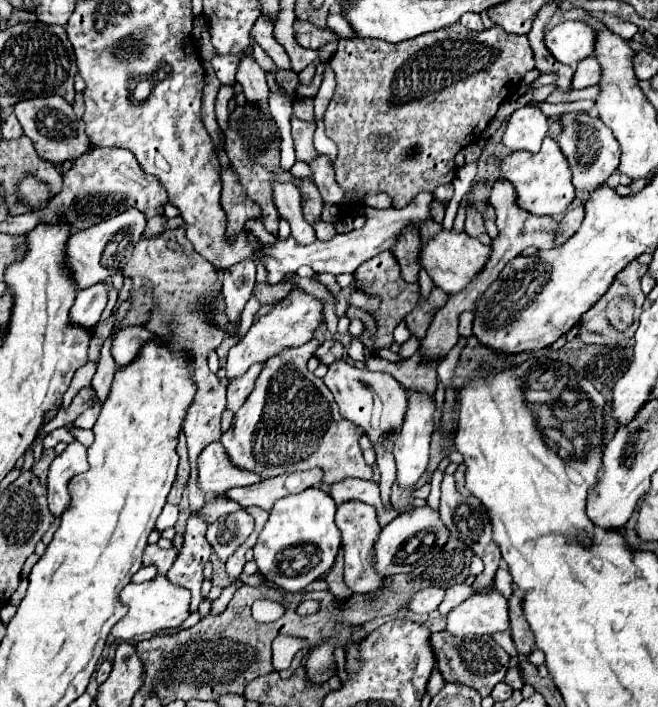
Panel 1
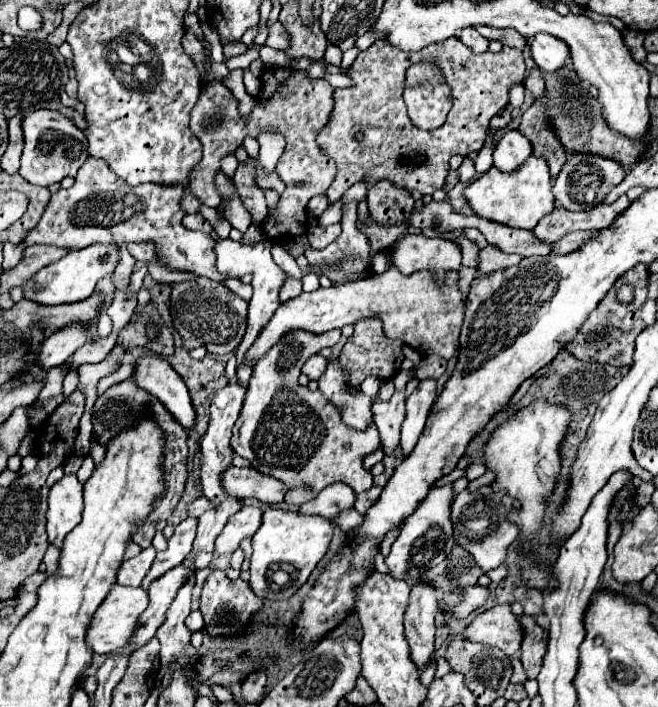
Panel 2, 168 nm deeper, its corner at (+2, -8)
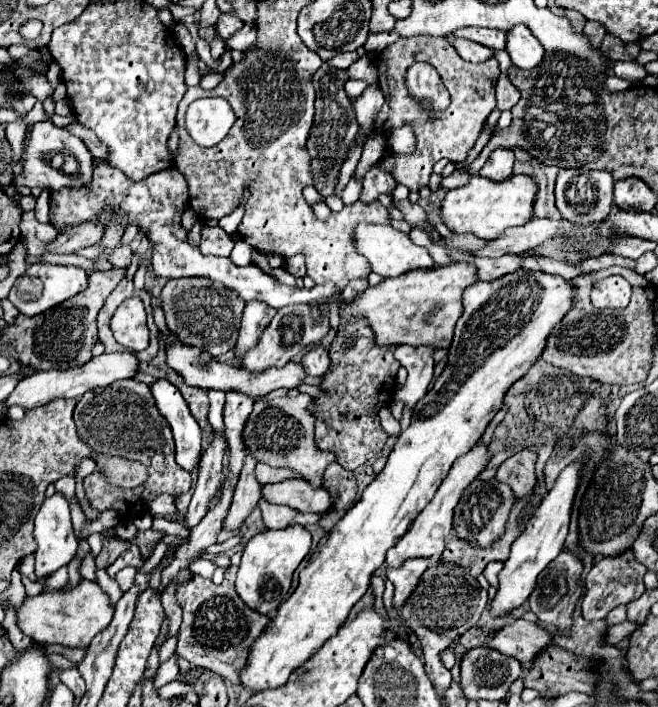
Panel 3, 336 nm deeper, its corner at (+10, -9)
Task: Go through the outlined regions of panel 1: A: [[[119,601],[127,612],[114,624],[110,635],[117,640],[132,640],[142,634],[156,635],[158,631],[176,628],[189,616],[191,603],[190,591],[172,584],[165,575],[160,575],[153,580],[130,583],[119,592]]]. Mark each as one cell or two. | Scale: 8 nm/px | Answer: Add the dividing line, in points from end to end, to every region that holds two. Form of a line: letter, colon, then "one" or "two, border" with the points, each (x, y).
A: one

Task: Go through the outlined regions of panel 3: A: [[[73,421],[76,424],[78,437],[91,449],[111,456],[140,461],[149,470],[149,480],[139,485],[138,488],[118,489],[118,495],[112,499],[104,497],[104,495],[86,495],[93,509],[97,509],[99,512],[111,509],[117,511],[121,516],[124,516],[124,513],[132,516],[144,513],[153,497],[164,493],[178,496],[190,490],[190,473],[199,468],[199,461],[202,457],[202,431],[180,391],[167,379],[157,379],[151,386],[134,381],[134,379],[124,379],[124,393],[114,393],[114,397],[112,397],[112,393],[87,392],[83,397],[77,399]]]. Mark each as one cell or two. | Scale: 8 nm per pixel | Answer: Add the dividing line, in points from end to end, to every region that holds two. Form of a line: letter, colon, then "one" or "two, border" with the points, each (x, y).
A: two, border (151, 386), (156, 408), (171, 430), (174, 460), (189, 473)

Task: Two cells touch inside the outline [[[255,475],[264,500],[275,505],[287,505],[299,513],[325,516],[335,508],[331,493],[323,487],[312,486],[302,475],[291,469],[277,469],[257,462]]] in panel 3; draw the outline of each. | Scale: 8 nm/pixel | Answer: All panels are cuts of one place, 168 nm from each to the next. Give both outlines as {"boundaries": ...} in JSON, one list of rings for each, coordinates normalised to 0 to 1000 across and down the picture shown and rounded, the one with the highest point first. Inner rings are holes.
{"boundaries":[[[[391,653],[388,672],[395,687],[427,683],[427,680],[441,678],[460,678],[459,672],[454,672],[451,666],[444,666],[442,663],[421,663],[395,653]]],[[[441,678],[397,687],[401,707],[418,714],[436,714],[454,726],[494,730],[509,719],[503,697],[491,689],[474,687],[460,678]]]]}

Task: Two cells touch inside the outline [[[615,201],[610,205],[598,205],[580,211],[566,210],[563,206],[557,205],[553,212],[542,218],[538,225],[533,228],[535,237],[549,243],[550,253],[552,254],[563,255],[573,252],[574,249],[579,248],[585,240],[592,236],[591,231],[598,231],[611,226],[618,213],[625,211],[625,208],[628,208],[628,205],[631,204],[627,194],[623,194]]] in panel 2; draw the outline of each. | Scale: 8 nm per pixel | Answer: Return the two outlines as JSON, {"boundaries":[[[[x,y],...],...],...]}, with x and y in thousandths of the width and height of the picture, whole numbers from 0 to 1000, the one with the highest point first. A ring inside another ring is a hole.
{"boundaries":[[[[947,274],[927,290],[909,290],[901,294],[868,298],[847,290],[840,300],[824,308],[810,322],[813,335],[830,344],[853,339],[872,327],[909,327],[924,322],[933,315],[941,300],[950,298],[959,283]]],[[[872,327],[865,332],[857,334],[853,339],[834,344],[836,358],[856,361],[871,356],[872,352],[880,351],[881,347],[895,335],[900,334],[898,327]]]]}

